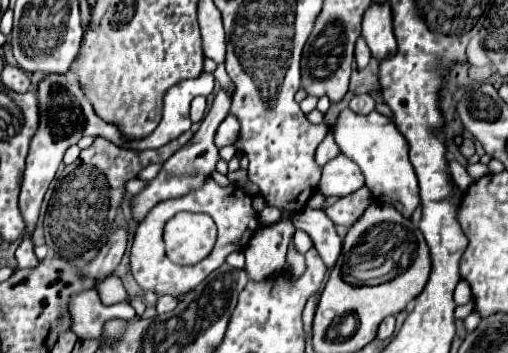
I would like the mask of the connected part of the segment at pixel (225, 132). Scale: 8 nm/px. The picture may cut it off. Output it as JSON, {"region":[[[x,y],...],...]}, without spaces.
{"region":[[[228,115],[228,117],[220,123],[220,127],[218,127],[218,131],[216,131],[216,147],[222,149],[222,147],[226,147],[226,145],[234,145],[236,139],[238,139],[238,133],[240,133],[240,123],[238,123],[238,119],[236,119],[234,115]]]}

